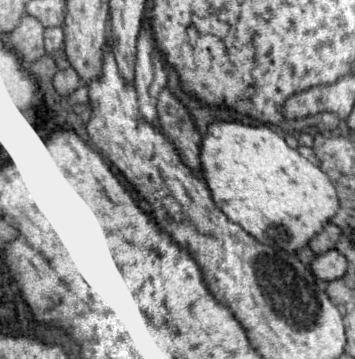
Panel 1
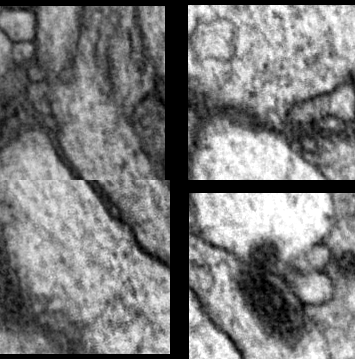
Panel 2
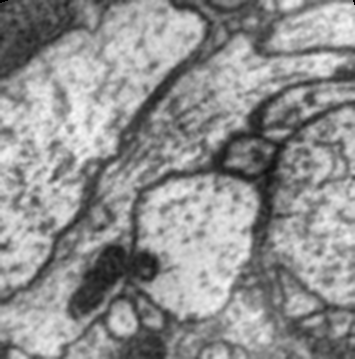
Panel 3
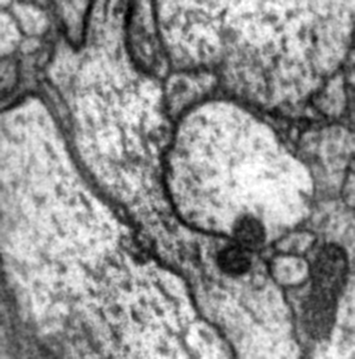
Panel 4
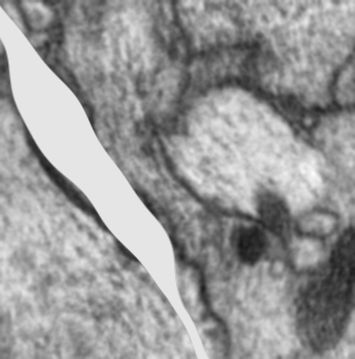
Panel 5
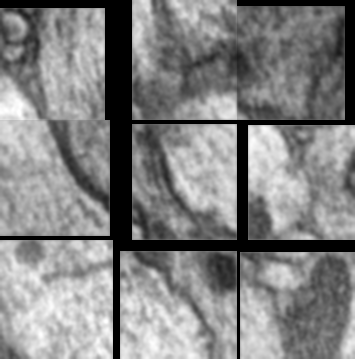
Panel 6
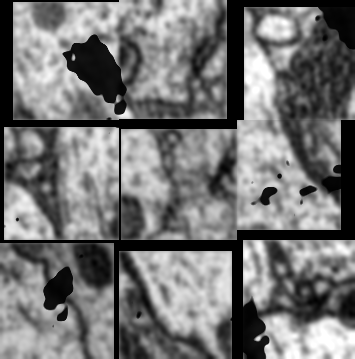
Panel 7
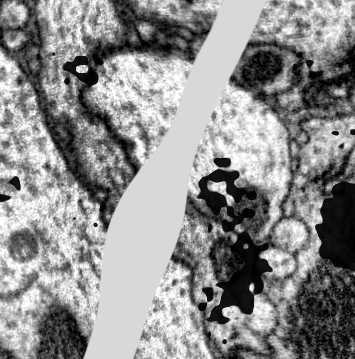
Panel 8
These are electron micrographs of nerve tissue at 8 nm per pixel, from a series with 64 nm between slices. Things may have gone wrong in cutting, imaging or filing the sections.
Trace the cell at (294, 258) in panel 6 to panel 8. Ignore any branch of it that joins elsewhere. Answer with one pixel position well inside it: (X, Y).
(289, 233)

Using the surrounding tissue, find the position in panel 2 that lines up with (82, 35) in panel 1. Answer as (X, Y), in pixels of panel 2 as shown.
(55, 48)

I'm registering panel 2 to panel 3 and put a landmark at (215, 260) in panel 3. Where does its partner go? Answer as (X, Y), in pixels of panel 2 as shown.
(275, 170)

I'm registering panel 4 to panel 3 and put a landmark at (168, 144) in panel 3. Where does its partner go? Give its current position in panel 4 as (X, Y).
(141, 179)

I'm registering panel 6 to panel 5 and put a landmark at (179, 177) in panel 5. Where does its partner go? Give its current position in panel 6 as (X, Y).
(176, 192)

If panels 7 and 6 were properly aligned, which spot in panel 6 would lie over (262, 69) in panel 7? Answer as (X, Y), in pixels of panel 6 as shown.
(258, 314)

